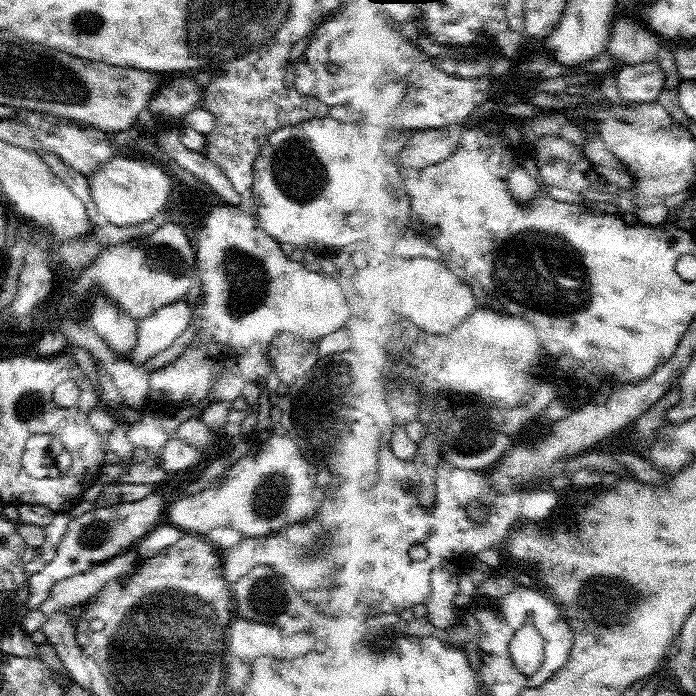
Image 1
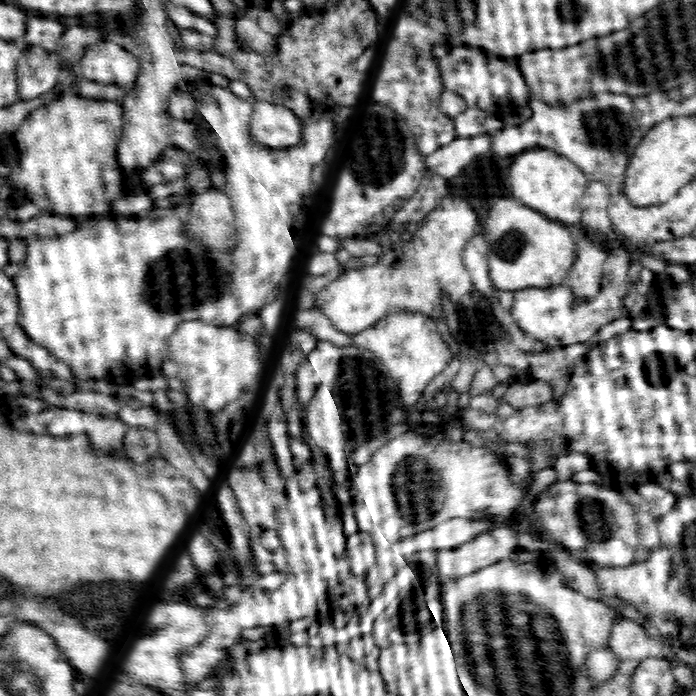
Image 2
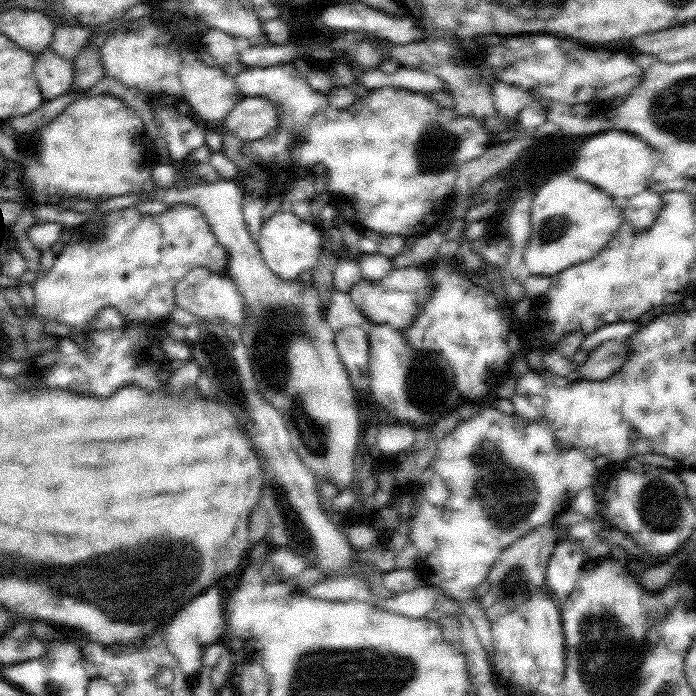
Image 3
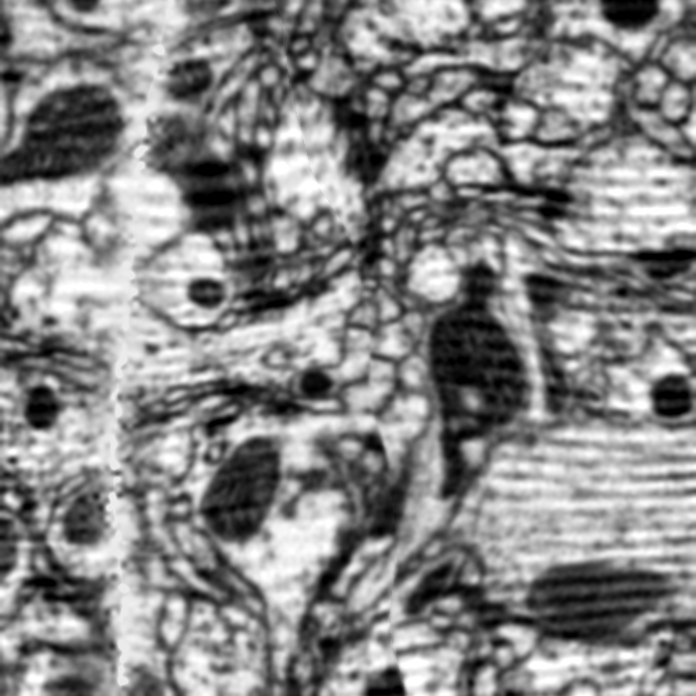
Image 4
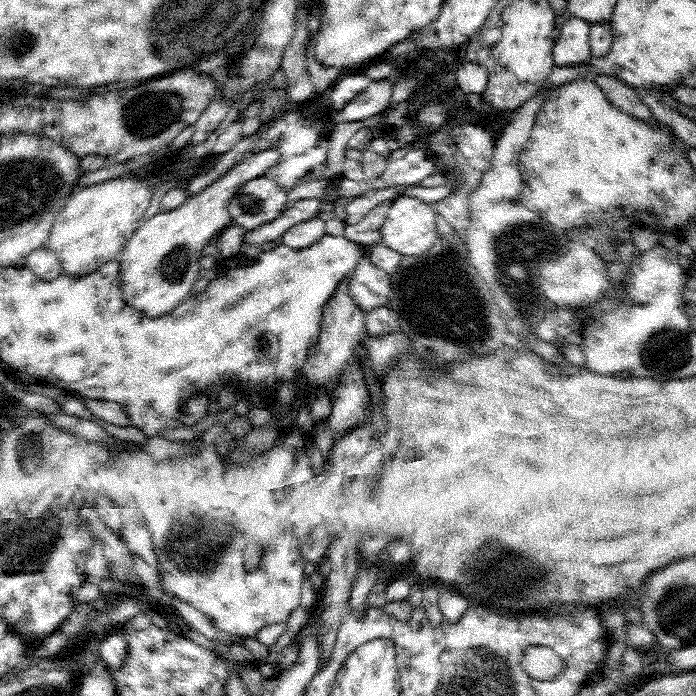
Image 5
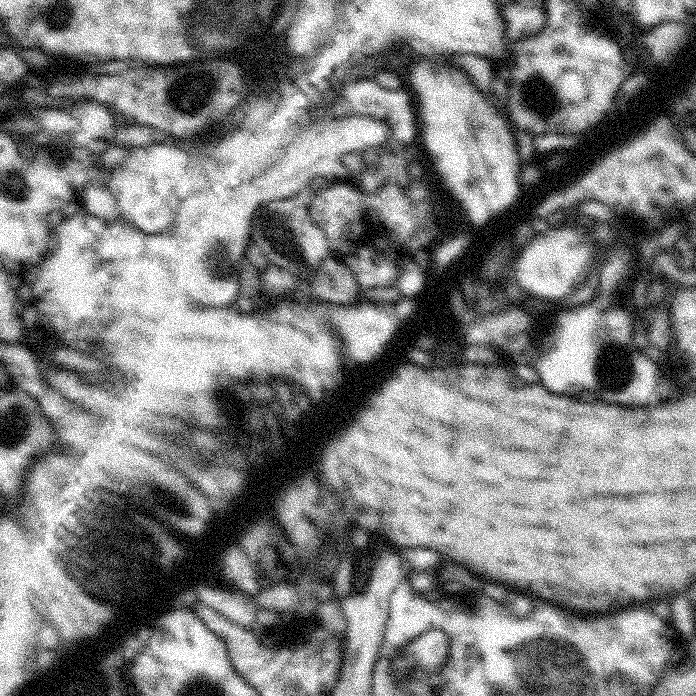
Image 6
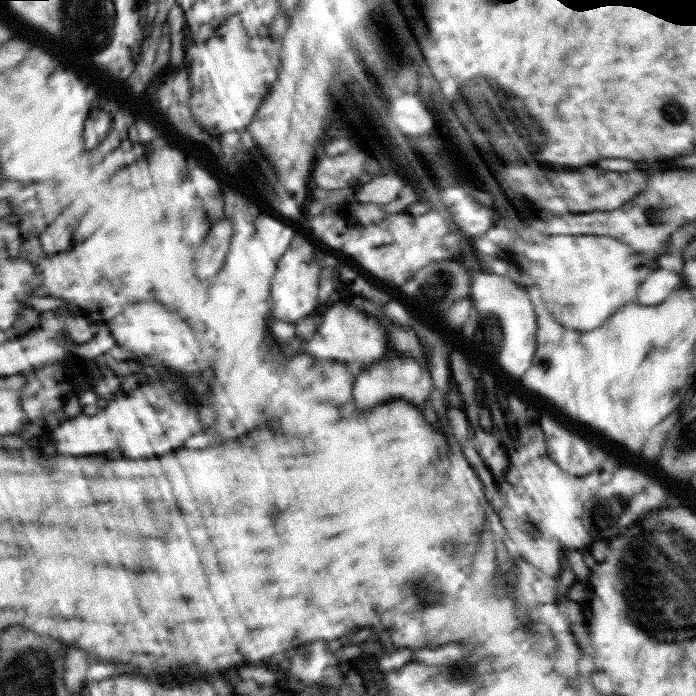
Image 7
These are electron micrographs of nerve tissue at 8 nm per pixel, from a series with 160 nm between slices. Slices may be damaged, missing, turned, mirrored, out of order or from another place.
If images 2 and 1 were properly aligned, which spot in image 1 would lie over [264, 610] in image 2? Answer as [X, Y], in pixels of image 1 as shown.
[446, 593]

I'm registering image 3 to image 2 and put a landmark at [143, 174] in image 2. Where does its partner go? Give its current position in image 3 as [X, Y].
[149, 151]

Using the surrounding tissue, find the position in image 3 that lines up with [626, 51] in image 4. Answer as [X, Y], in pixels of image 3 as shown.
[100, 14]

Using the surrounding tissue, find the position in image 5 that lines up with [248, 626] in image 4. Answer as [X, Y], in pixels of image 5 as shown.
[211, 666]

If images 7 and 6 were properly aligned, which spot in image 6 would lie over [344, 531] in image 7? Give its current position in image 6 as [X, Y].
[401, 443]

